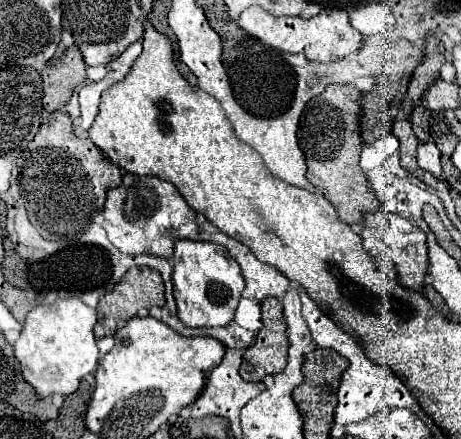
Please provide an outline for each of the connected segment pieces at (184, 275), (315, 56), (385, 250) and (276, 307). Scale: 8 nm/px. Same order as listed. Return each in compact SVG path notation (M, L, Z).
M177 240L173 260L171 281L179 320L191 328L227 326L237 312L237 304L245 288L239 264L233 256L223 246L213 242Z
M249 6L241 12L241 24L251 36L259 38L267 46L273 46L283 52L301 52L315 62L333 62L353 54L361 46L361 34L351 26L349 16L341 8L323 8L317 16L305 20L299 16L271 16L261 6Z
M375 212L375 214L365 214L361 238L371 258L387 256L395 264L401 286L411 290L421 290L423 278L427 274L427 244L425 244L425 232L421 228L413 226L409 220L401 218L399 214Z
M265 298L261 302L261 330L255 342L245 350L239 374L247 382L261 382L267 374L277 374L287 362L287 324L283 318L283 306L277 298Z

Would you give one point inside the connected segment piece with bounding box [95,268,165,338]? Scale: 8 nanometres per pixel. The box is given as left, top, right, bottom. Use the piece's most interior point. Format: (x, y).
(140, 288)

